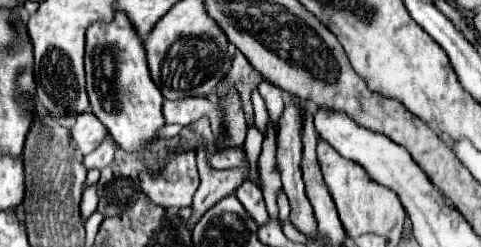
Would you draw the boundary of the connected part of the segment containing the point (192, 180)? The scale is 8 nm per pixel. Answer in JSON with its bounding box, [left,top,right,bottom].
[140,152,200,208]

